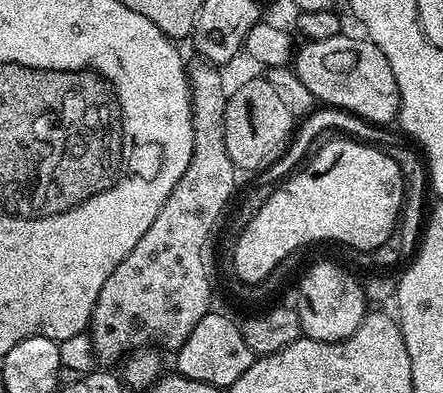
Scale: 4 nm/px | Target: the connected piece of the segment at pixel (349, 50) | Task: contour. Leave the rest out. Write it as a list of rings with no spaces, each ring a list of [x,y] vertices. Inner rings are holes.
[[[342,34],[340,36],[332,36],[331,38],[323,38],[322,40],[305,40],[304,43],[302,43],[302,48],[300,45],[295,52],[295,71],[297,77],[303,82],[303,86],[307,86],[307,90],[311,90],[313,97],[320,101],[322,105],[332,106],[336,109],[341,109],[344,112],[353,113],[374,126],[389,126],[389,123],[394,123],[394,121],[397,120],[397,112],[401,108],[399,86],[395,82],[395,74],[391,74],[391,66],[387,66],[387,58],[383,58],[383,50],[379,50],[379,46],[375,46],[368,38],[360,39],[361,40],[356,40],[353,36]]]

